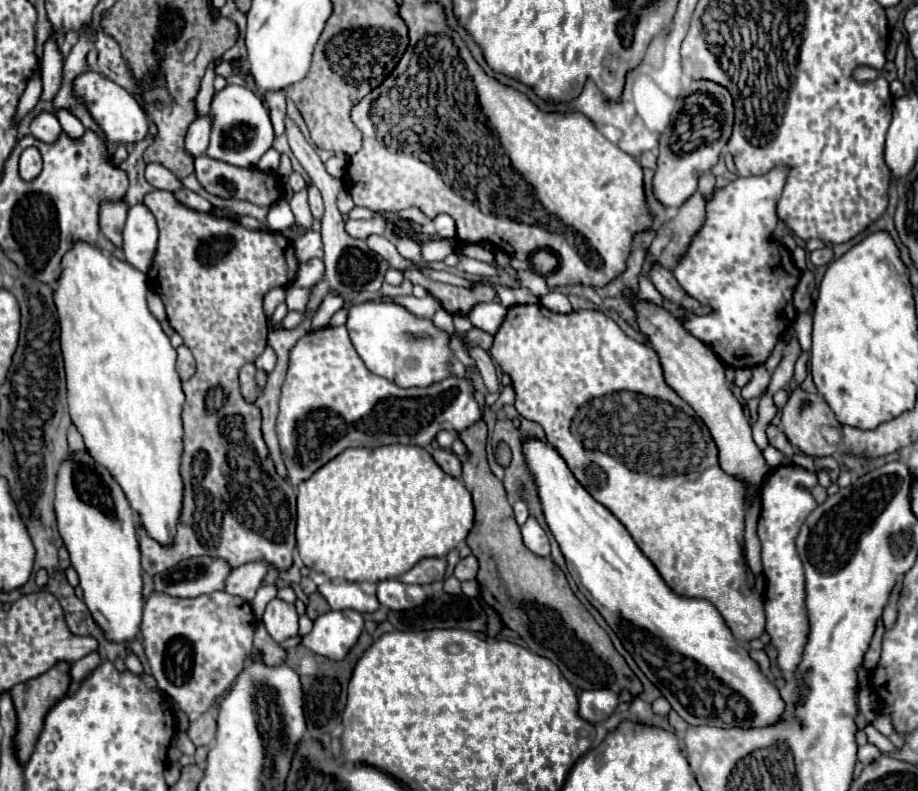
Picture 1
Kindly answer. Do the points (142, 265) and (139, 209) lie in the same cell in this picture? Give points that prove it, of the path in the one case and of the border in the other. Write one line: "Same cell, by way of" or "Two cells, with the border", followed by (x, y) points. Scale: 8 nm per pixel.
Same cell, by way of (135, 258), (130, 234)

